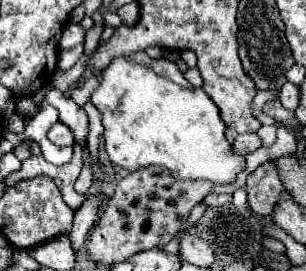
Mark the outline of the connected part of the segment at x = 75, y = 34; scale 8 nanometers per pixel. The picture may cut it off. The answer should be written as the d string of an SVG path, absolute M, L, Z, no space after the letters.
M70 23L66 29L64 29L64 33L62 33L62 39L60 39L60 51L68 51L68 49L72 49L74 45L78 45L78 43L82 43L84 41L84 29L80 27L80 25L76 25L76 23Z

